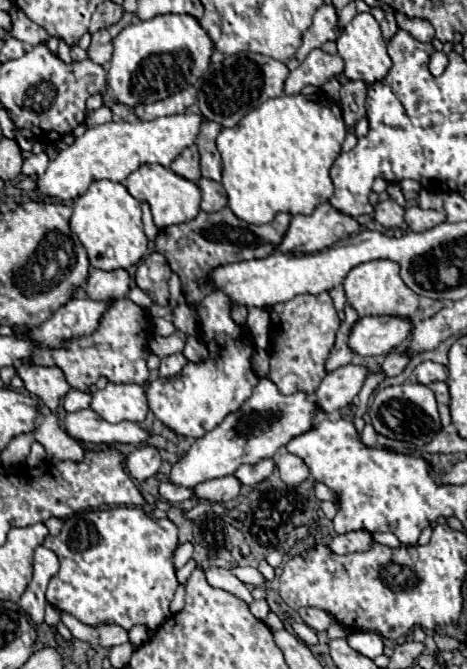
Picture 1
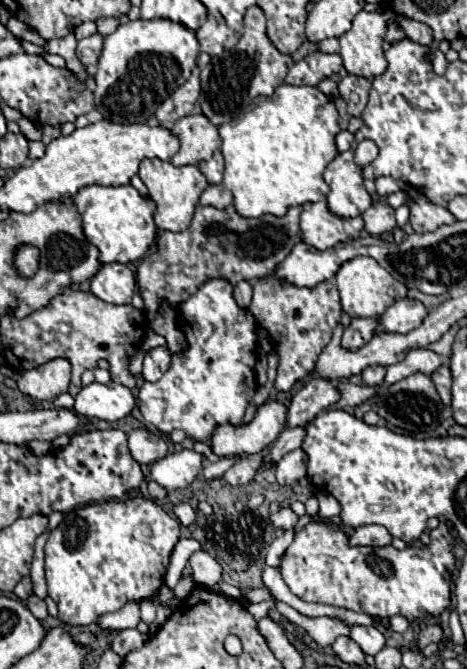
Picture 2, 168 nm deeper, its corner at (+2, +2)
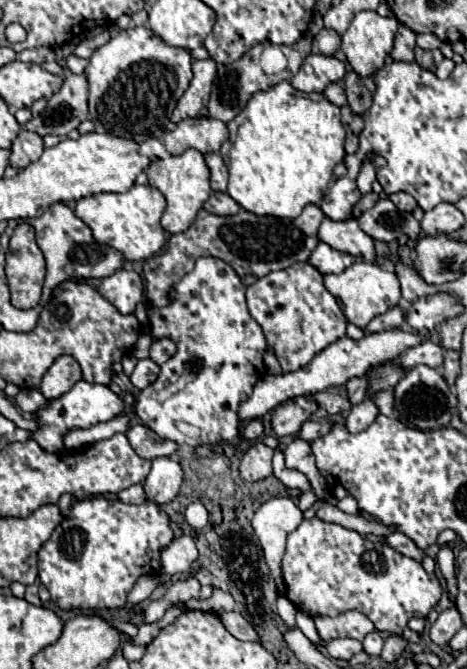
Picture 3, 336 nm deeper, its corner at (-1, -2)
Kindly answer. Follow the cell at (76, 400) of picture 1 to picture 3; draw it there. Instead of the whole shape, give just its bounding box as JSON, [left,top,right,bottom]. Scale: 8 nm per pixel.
[15,390,45,412]

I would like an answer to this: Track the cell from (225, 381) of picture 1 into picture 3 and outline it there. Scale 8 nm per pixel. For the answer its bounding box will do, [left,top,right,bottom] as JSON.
[135,258,267,446]

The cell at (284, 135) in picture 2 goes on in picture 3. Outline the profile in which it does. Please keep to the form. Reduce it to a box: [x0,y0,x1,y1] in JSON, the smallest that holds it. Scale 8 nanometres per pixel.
[219,80,345,218]

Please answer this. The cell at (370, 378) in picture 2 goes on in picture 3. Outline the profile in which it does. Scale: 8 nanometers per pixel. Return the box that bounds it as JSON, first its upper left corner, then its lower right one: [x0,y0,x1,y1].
[345,378,367,406]

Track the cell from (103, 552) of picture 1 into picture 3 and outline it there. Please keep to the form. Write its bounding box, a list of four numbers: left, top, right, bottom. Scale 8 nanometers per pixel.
[39,498,173,608]

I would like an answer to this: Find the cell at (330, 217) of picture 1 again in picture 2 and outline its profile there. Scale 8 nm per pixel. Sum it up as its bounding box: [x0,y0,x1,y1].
[300,202,364,250]

